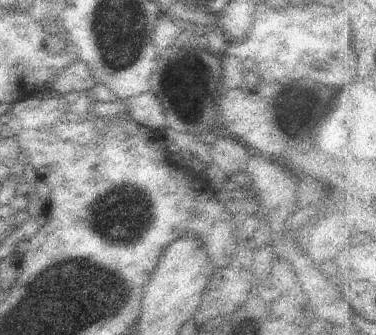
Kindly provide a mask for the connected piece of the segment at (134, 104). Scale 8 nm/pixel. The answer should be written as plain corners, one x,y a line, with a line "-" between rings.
151,91
134,96
125,102
128,107
128,114
141,126
162,131
168,128
167,119
160,100

